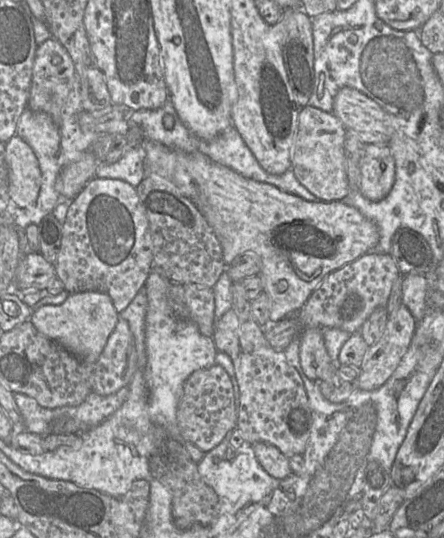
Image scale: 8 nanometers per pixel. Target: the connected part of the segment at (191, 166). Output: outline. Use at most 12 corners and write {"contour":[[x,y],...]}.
{"contour":[[147,138],[227,266],[259,255],[273,322],[372,251],[344,201],[304,200]]}

